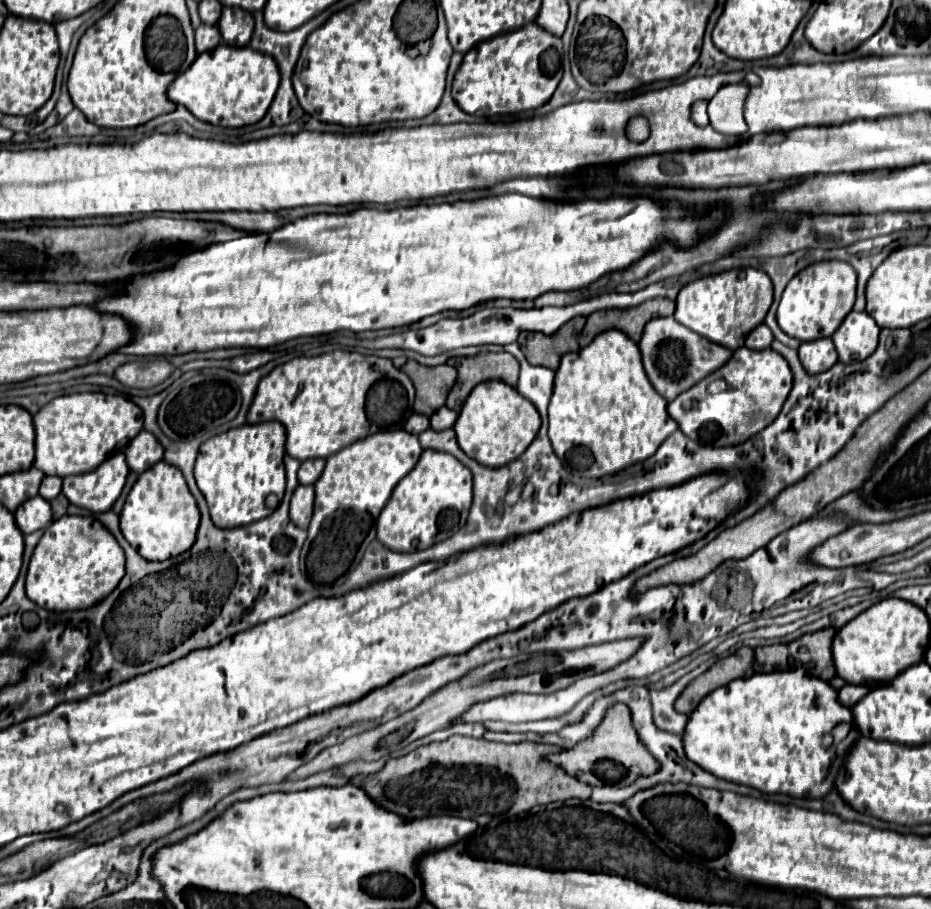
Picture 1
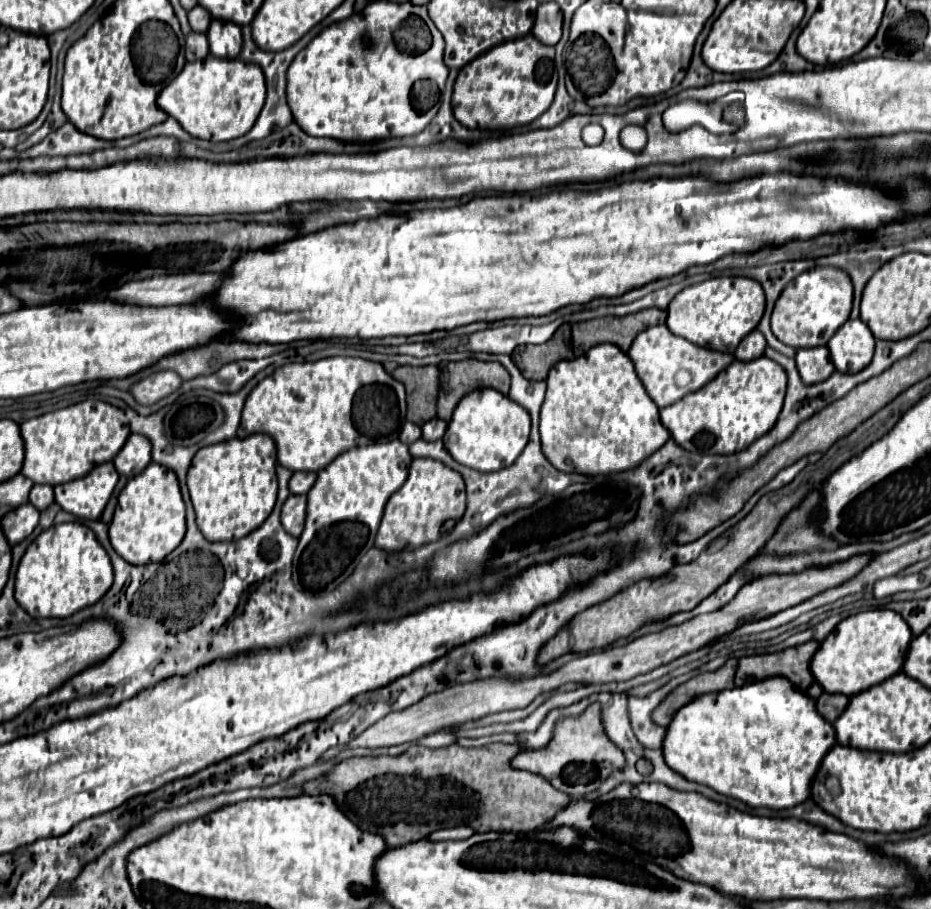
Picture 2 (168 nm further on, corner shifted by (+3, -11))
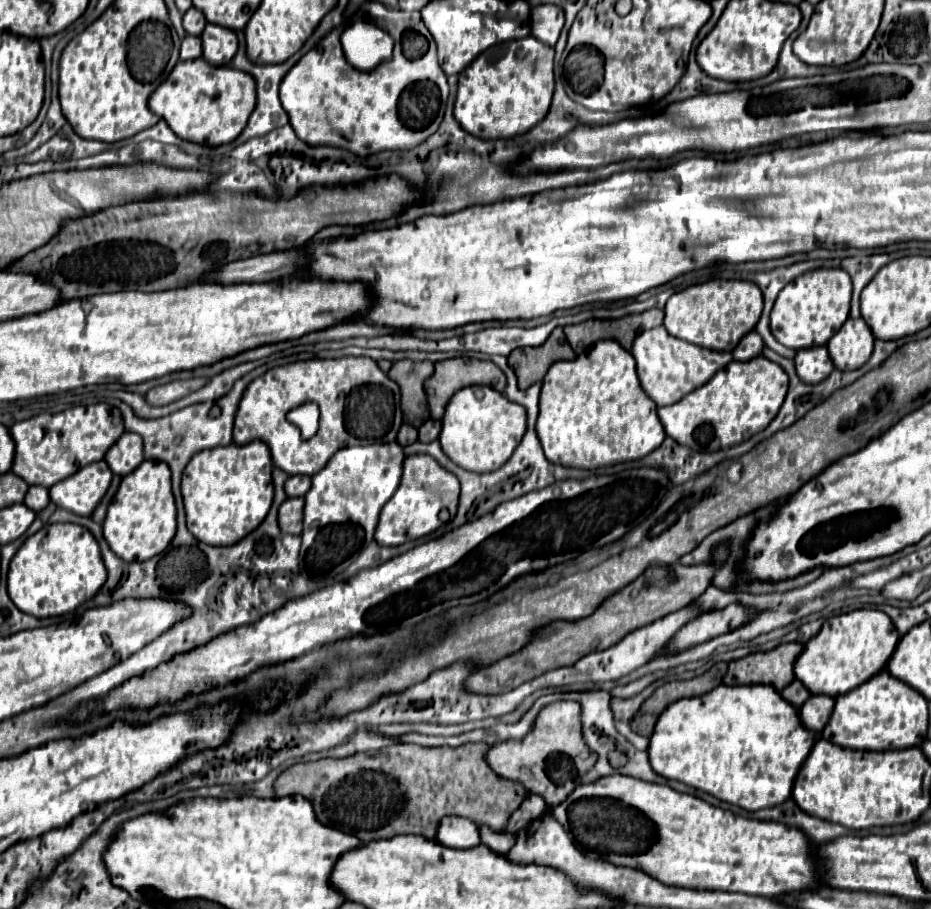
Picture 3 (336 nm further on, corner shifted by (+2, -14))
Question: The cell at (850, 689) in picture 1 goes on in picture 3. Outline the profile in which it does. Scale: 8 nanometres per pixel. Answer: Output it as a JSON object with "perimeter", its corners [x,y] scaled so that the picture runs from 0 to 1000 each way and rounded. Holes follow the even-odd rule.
{"perimeter":[[[870,766],[861,779],[859,785],[864,785],[864,799],[872,799],[872,803],[885,803],[896,781],[896,768],[892,766]]]}

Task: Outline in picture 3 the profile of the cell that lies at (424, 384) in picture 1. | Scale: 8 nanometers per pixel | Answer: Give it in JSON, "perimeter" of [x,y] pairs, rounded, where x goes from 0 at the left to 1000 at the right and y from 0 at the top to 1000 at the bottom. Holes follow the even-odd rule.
{"perimeter":[[[427,396],[417,409],[417,414],[430,425],[432,431],[434,464],[447,471],[462,460],[455,420],[464,414],[464,409],[466,409],[464,398],[445,398],[445,396]]]}

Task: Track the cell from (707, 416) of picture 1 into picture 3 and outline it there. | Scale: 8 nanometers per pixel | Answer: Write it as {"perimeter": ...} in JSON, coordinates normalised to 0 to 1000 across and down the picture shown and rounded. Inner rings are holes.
{"perimeter":[[[812,392],[803,398],[786,396],[763,420],[722,447],[707,449],[715,477],[743,495],[780,495],[816,477],[829,464],[842,442],[846,429],[846,411],[829,396]]]}

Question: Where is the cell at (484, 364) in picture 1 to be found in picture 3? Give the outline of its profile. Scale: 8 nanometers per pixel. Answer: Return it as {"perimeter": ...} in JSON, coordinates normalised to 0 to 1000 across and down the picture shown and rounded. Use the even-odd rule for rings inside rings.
{"perimeter":[[[483,394],[468,398],[464,416],[458,420],[458,433],[462,444],[462,455],[466,462],[475,462],[483,438],[507,422],[522,422],[535,431],[544,429],[544,414],[528,398],[511,394]]]}

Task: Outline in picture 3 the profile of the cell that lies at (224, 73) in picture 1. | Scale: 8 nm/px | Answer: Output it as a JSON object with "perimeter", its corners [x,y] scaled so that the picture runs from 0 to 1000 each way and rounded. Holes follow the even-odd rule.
{"perimeter":[[[219,64],[191,68],[185,81],[165,99],[161,121],[176,130],[185,145],[198,154],[221,161],[251,156],[264,141],[275,117],[275,90],[269,81],[249,73],[226,73]]]}

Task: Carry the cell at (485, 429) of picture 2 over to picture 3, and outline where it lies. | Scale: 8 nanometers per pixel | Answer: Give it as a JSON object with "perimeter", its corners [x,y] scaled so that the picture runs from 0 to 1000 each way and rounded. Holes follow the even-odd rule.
{"perimeter":[[[503,425],[485,436],[475,460],[473,491],[477,499],[505,519],[531,519],[539,515],[565,475],[565,451],[548,442],[526,425]]]}

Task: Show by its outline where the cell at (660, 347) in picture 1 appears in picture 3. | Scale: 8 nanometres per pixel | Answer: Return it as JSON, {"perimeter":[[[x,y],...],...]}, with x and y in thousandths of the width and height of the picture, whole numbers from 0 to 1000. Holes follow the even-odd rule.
{"perimeter":[[[713,359],[694,363],[681,374],[679,392],[683,396],[683,407],[692,431],[705,442],[705,447],[720,447],[730,442],[737,433],[756,425],[771,407],[786,398],[784,387],[756,385],[752,381],[739,378],[735,374],[722,372]]]}

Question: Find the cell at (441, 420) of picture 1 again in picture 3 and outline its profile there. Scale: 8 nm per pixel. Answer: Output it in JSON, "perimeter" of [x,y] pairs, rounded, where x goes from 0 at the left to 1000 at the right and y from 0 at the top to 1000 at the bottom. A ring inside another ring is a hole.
{"perimeter":[[[462,460],[462,462],[458,462],[458,464],[449,471],[449,475],[451,475],[451,482],[449,482],[449,484],[451,484],[451,486],[464,486],[464,484],[470,482],[473,473],[475,473],[475,464]]]}

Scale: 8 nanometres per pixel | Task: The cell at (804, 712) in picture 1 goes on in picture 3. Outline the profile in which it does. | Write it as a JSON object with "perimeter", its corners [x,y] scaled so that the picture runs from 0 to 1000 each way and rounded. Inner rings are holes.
{"perimeter":[[[771,755],[752,768],[733,768],[730,772],[718,777],[718,783],[707,790],[696,829],[700,845],[709,854],[730,858],[778,882],[810,893],[842,884],[851,878],[853,856],[864,836],[870,832],[879,812],[881,807],[861,796],[857,779],[842,770],[831,755]]]}

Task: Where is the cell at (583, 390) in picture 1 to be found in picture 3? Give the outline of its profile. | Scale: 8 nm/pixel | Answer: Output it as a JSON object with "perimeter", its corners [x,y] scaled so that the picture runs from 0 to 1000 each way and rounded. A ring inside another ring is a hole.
{"perimeter":[[[640,376],[632,389],[591,403],[582,418],[576,475],[591,508],[627,517],[687,506],[715,482],[705,444],[685,420],[679,389],[662,376]]]}

